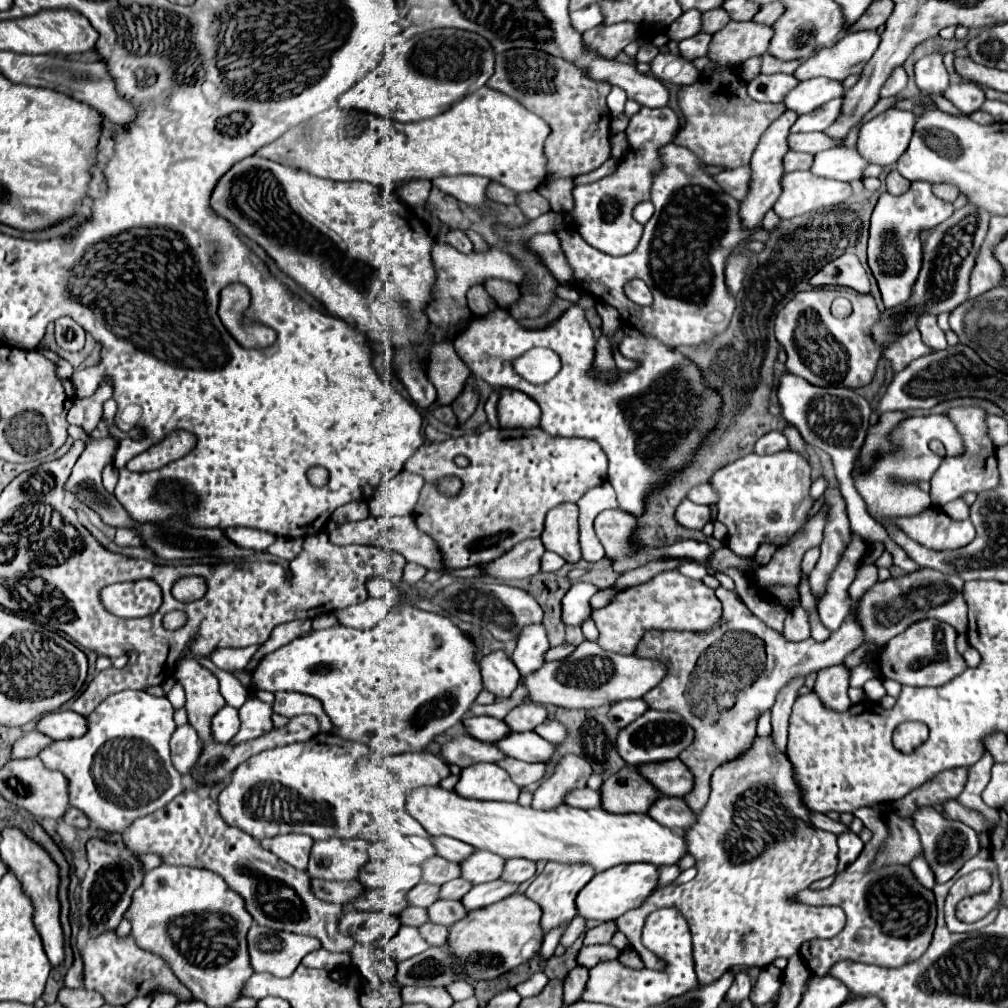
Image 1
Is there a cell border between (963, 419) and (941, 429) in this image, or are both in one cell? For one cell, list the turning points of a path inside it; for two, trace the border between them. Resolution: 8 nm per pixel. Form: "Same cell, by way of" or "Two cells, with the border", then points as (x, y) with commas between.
Two cells, with the border (944, 415), (953, 422), (957, 432), (961, 434), (963, 446), (965, 446), (963, 454), (959, 454), (959, 456), (946, 456)

